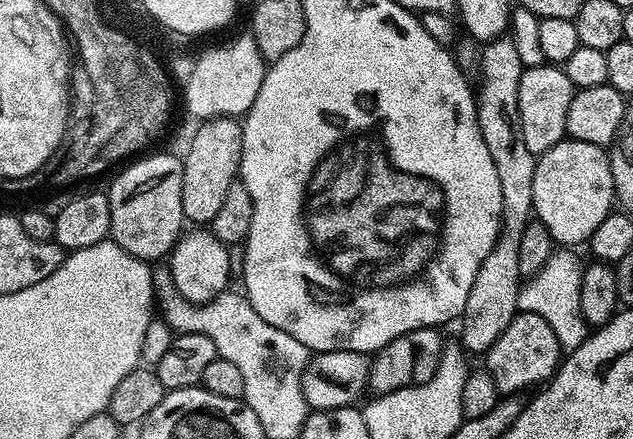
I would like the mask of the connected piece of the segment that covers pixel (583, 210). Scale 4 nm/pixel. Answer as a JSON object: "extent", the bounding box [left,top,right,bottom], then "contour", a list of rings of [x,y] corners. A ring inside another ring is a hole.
{"extent":[532,138,615,246],"contour":[[[565,138],[550,150],[539,153],[534,170],[532,210],[557,245],[576,246],[572,244],[591,241],[602,218],[613,211],[615,195],[612,162],[601,145]]]}

